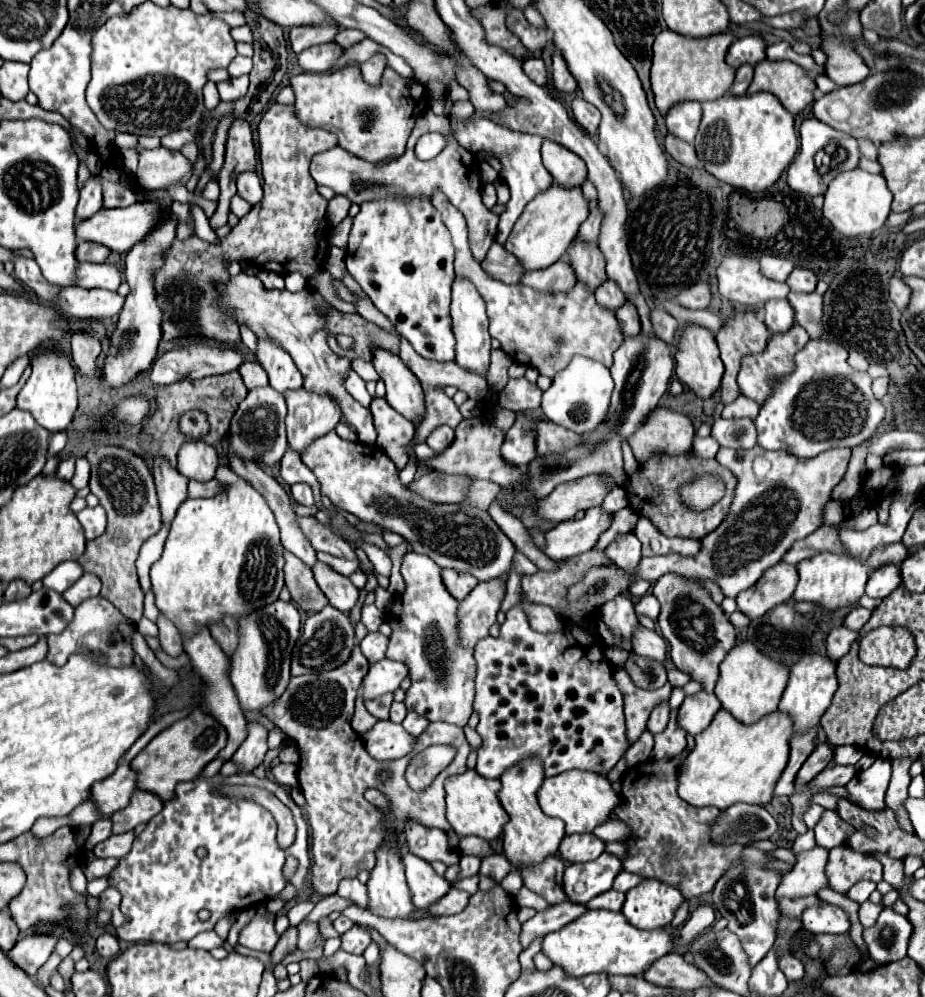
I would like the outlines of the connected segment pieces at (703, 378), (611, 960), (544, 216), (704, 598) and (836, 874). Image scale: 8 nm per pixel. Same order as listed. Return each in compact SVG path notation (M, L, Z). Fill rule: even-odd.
M686 324L684 336L680 340L680 350L676 352L674 358L676 358L676 376L678 376L678 380L682 384L686 384L698 398L706 400L720 388L720 380L722 380L722 374L724 374L724 364L720 360L714 334L708 328Z
M588 910L584 916L566 924L564 928L550 932L544 938L542 952L572 976L584 976L592 972L604 974L642 974L654 960L674 952L674 938L664 928L640 930L624 920L622 912Z
M552 186L546 192L538 194L522 212L518 222L514 224L504 248L512 256L516 256L524 270L540 270L548 268L556 260L560 260L566 252L566 248L572 244L572 240L578 234L580 224L588 218L588 202L582 196L580 188L562 188Z
M662 576L654 584L654 596L660 600L662 610L658 626L670 644L670 656L678 670L690 674L712 692L718 680L718 666L736 644L736 628L730 624L724 610L712 600L710 592L700 586L700 580L684 576Z
M846 846L832 848L826 864L826 876L832 890L846 894L858 880L878 882L878 878L882 878L882 864L876 858L854 852Z

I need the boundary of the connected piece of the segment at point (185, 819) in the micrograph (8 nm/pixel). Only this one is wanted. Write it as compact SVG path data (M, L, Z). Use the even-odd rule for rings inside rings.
M216 774L212 778L198 776L192 782L180 782L176 796L164 802L164 808L136 836L128 856L120 858L116 868L108 874L108 886L122 894L120 910L126 916L126 924L116 928L116 938L124 942L186 942L204 930L212 930L228 912L240 912L252 904L268 902L278 896L288 882L292 882L300 894L310 894L308 872L308 822L284 786L268 778L256 778L254 774L234 774L230 778ZM214 782L252 784L270 790L294 814L298 828L294 846L282 850L276 844L276 820L266 808L252 800L218 796L212 792ZM198 848L206 848L208 854L198 858ZM286 856L298 860L298 868L290 880L282 874ZM202 908L212 914L206 922L198 920Z

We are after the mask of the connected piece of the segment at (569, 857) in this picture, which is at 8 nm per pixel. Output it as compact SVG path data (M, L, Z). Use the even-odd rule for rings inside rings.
M570 834L562 838L558 852L566 862L590 862L604 852L604 846L606 844L594 834Z

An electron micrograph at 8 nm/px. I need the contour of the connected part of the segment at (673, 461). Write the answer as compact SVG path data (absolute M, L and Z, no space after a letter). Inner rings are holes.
M694 450L684 452L684 456L660 456L660 460L646 460L644 464L640 464L640 468L634 474L630 474L630 478L626 482L628 502L630 502L630 508L634 512L638 512L640 516L648 518L668 538L680 536L680 538L694 538L694 540L704 538L708 532L714 532L714 528L722 524L722 520L728 514L728 508L732 504L734 488L736 488L736 476L732 476L732 472L728 472L728 468L720 466L716 458L702 460ZM704 470L710 472L710 474L718 474L718 476L724 478L724 482L726 482L726 494L710 510L706 510L706 512L692 512L692 510L688 510L678 500L676 490L678 490L678 486L682 482L690 480L692 476L696 476L696 474L700 474Z

